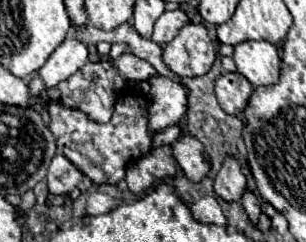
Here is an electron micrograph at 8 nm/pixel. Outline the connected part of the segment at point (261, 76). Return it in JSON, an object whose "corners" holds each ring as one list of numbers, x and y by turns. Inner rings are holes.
{"corners":[[245,41,235,47,233,61,237,71,249,79,253,87,275,85,281,75,281,59,277,47,269,41]]}

